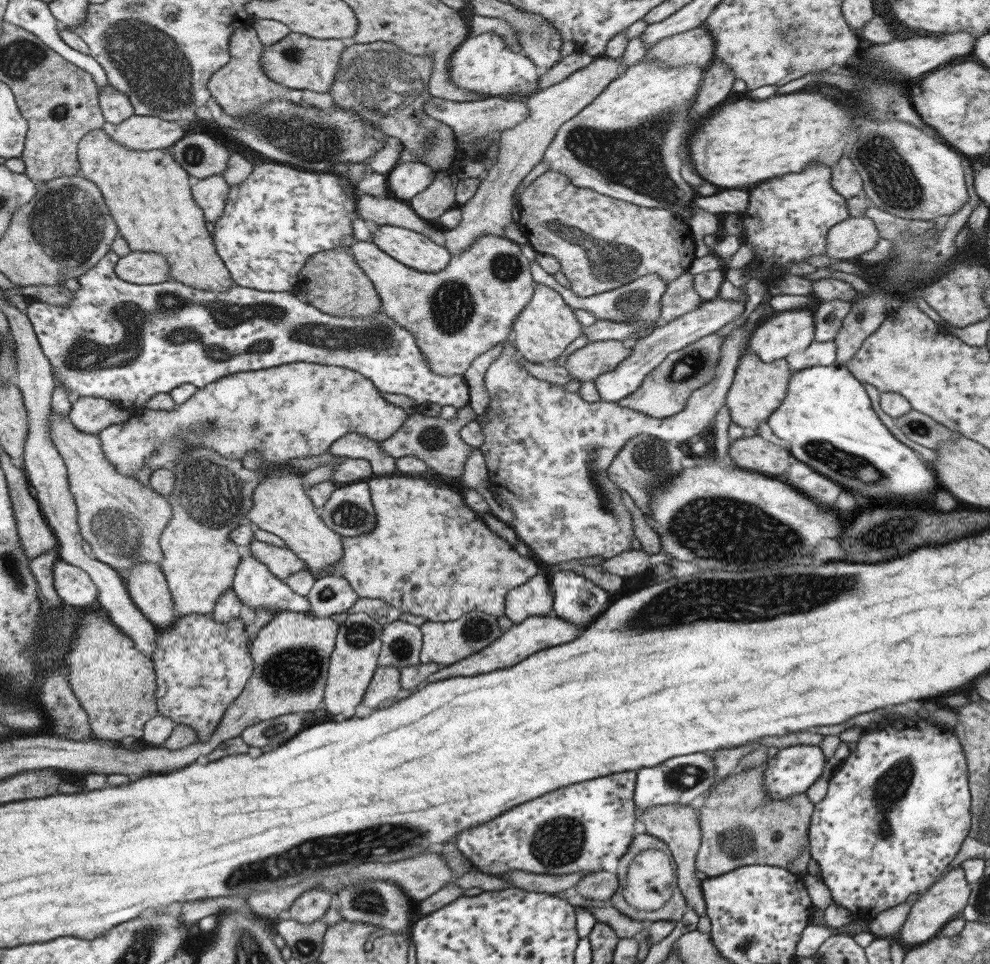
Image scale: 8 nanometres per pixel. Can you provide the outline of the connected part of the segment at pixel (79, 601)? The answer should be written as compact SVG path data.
M57 560L51 573L53 588L64 606L85 608L85 604L96 602L96 586L82 569Z

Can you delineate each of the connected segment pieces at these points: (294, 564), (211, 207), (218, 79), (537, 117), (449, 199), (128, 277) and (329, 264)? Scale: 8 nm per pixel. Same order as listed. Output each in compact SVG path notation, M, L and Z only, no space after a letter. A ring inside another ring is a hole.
M253 539L249 544L251 556L261 562L273 576L282 581L304 569L304 563L287 547L276 547Z
M213 175L198 179L190 187L192 199L202 210L207 223L213 224L219 218L225 204L228 187L222 175Z
M248 28L236 29L228 40L229 60L219 70L213 72L206 85L210 97L221 108L222 113L232 118L240 118L257 112L260 106L270 100L288 100L293 104L300 104L301 90L292 90L281 84L273 83L261 70L259 59L263 48L262 42L257 38L255 30Z
M604 55L591 58L590 63L567 78L548 88L536 91L533 95L521 99L529 109L529 116L524 118L517 126L500 133L497 159L487 166L487 173L481 179L473 196L463 205L459 205L461 218L459 224L453 229L443 230L442 246L451 256L467 250L476 238L484 234L502 236L505 228L514 224L512 192L525 178L525 175L542 160L544 150L553 140L557 129L566 120L573 118L582 108L585 108L609 85L618 74L627 66L620 62L620 58L612 59Z
M451 169L436 172L431 184L411 197L407 203L419 218L433 221L447 209L457 205L453 197L457 180Z
M129 251L116 260L114 273L129 284L159 284L168 280L168 264L156 252Z
M337 245L326 251L315 252L305 260L296 278L296 290L303 295L301 300L319 312L331 316L372 316L382 311L374 286L346 246Z

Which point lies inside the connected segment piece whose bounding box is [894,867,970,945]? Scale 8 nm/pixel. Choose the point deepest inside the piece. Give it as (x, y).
(944, 900)

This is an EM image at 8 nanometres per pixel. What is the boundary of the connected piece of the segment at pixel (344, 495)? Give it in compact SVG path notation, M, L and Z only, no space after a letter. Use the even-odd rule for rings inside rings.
M366 480L337 486L323 504L319 516L327 528L341 537L369 532L376 520Z

